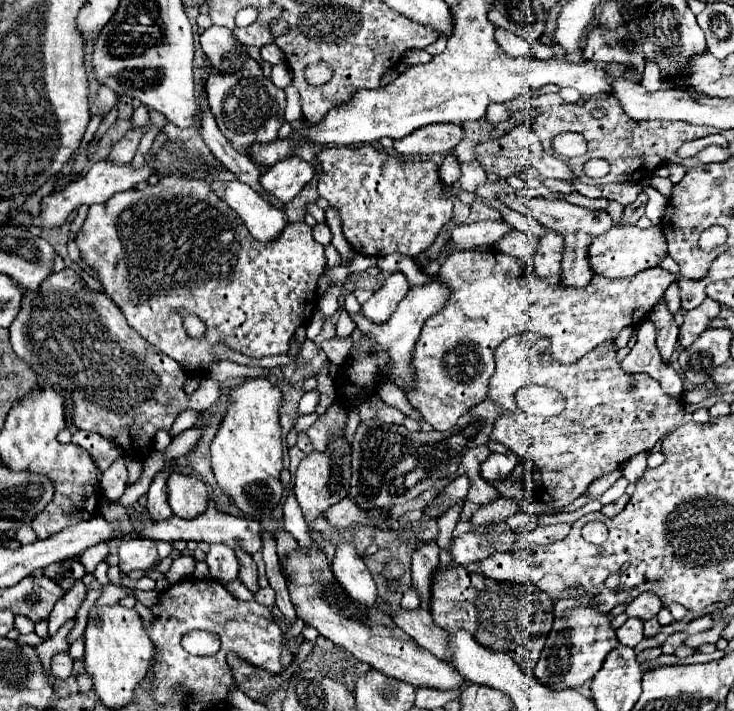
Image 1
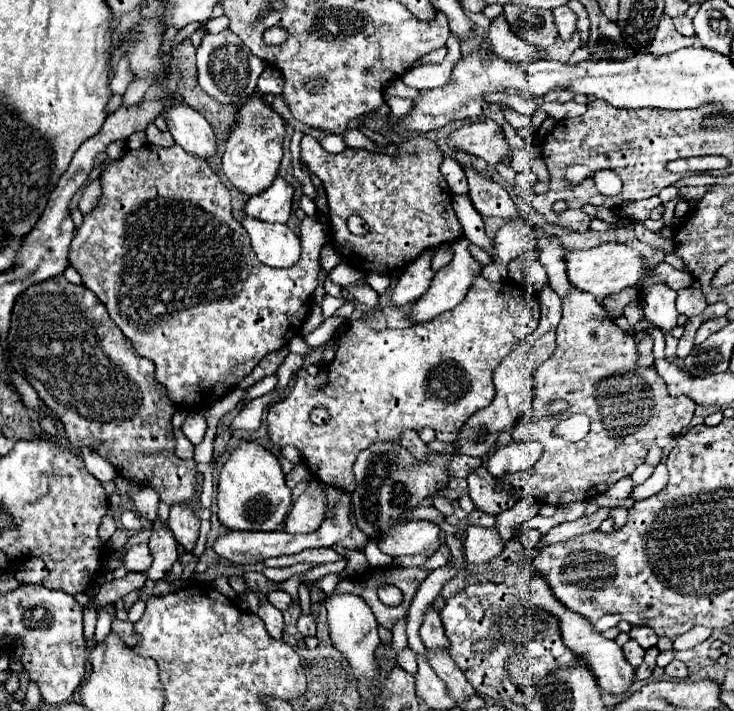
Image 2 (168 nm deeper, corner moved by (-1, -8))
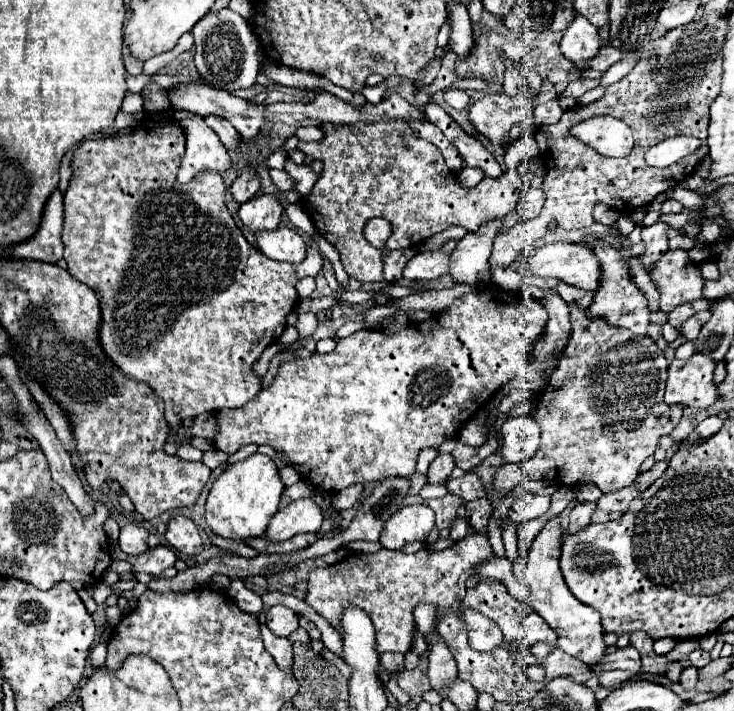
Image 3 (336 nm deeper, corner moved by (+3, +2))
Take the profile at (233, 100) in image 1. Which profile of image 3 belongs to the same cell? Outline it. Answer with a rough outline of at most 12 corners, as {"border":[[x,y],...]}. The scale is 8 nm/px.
{"border":[[254,167],[238,171],[230,191],[238,203],[260,191],[260,177]]}

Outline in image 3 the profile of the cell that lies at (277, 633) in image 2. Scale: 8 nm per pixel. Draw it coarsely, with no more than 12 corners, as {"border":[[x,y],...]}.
{"border":[[268,607],[258,615],[264,645],[282,669],[292,667],[292,641],[266,625]]}

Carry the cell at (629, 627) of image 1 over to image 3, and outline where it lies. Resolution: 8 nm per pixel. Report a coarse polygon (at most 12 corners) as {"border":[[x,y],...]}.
{"border":[[632,645],[616,649],[592,667],[640,671],[640,653]]}

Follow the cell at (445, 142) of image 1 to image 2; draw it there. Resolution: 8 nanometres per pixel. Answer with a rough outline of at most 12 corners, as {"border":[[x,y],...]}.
{"border":[[488,117],[452,131],[450,143],[498,165],[512,157],[500,125]]}

